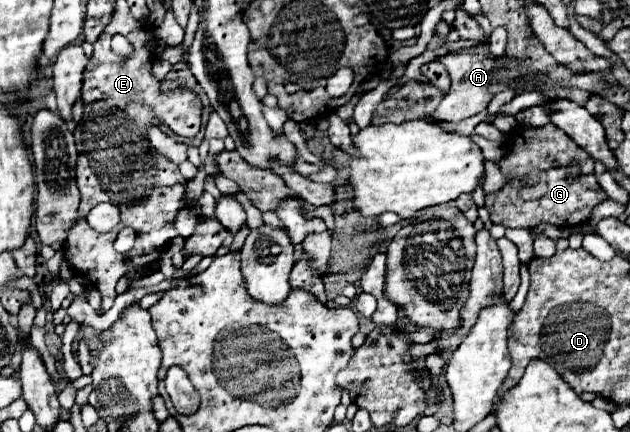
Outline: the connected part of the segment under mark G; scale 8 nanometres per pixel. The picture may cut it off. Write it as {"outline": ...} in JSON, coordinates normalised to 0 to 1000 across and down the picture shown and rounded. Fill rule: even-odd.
{"outline":[[[878,285],[811,308],[805,350],[789,382],[805,419],[789,447],[770,451],[770,479],[779,493],[779,512],[802,525],[843,530],[856,516],[919,521],[935,507],[935,493],[948,470],[963,461],[941,405],[941,368]],[[821,428],[830,433],[821,438]]]}

